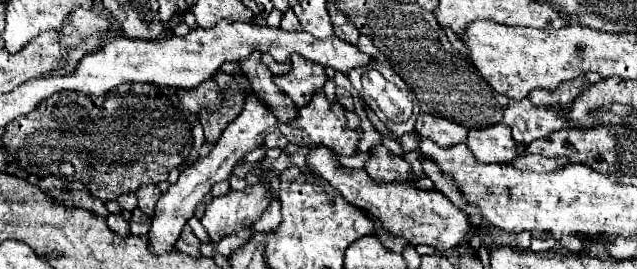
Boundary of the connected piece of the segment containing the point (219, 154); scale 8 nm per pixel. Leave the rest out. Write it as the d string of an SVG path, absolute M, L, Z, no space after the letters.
M247 95L243 111L227 125L227 129L221 133L219 141L213 145L213 151L205 157L199 159L197 163L189 165L187 169L181 171L179 181L175 185L169 187L167 193L161 195L159 203L155 205L155 215L151 219L151 229L149 229L149 237L151 237L151 251L153 253L167 253L173 251L175 241L181 235L183 225L187 223L187 219L193 217L195 207L205 199L205 195L209 193L209 189L217 183L217 181L227 181L231 177L233 167L255 147L259 147L263 143L263 139L267 137L267 133L271 133L273 129L279 127L279 121L275 119L275 115L271 115L269 107L265 103L259 103L259 99L255 99L255 95Z

